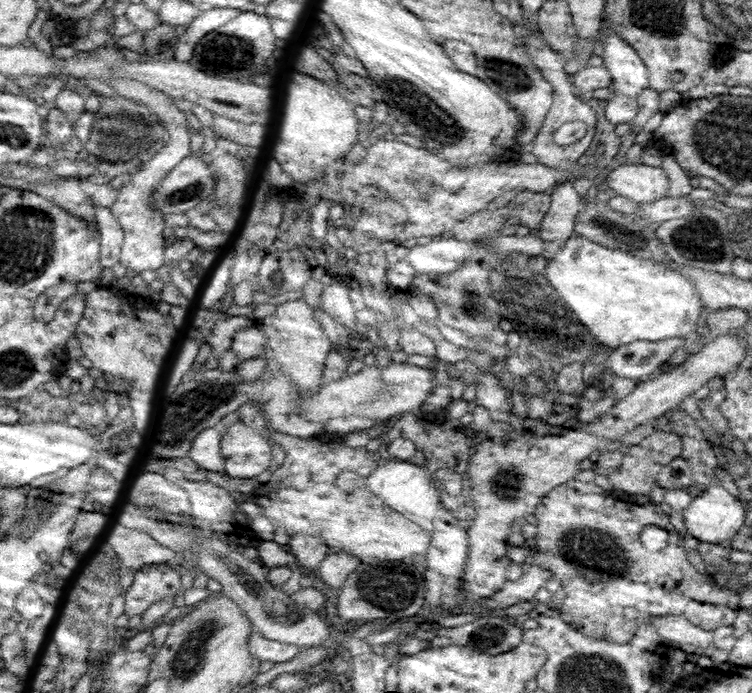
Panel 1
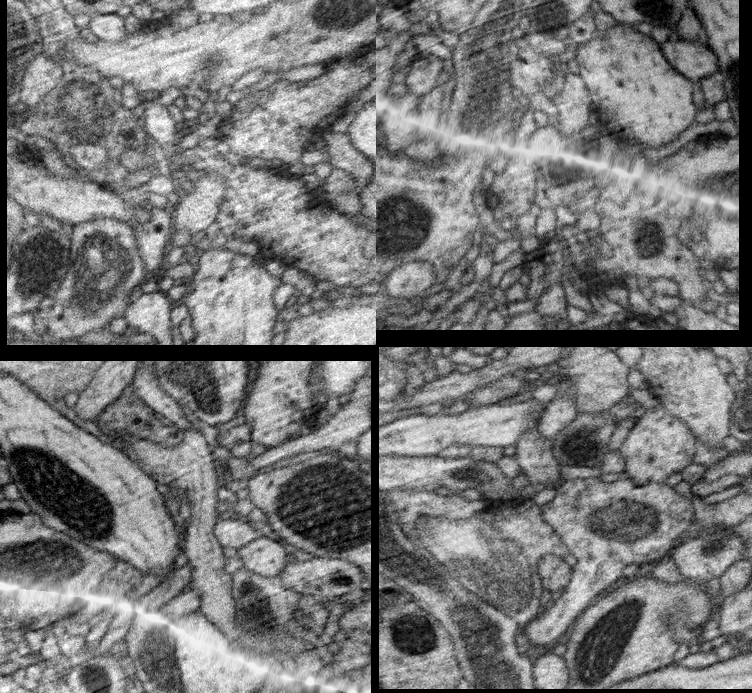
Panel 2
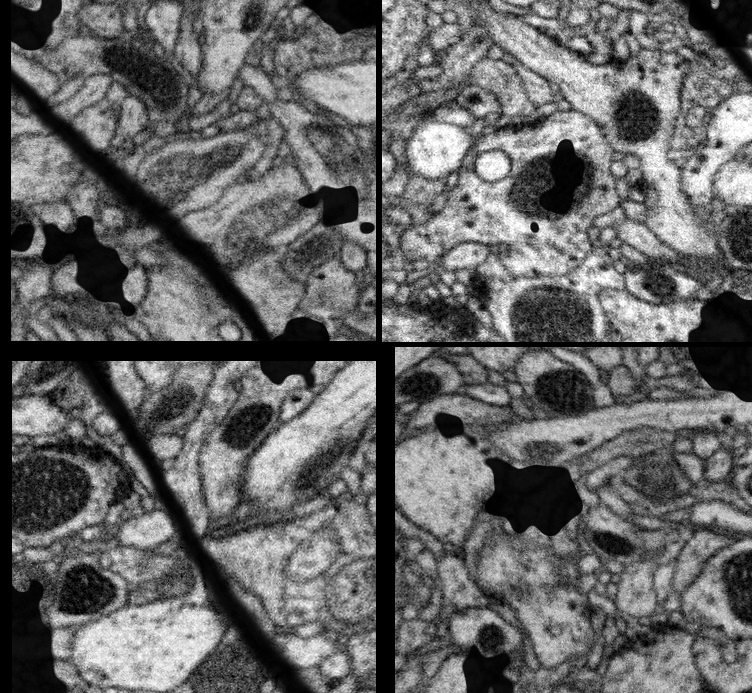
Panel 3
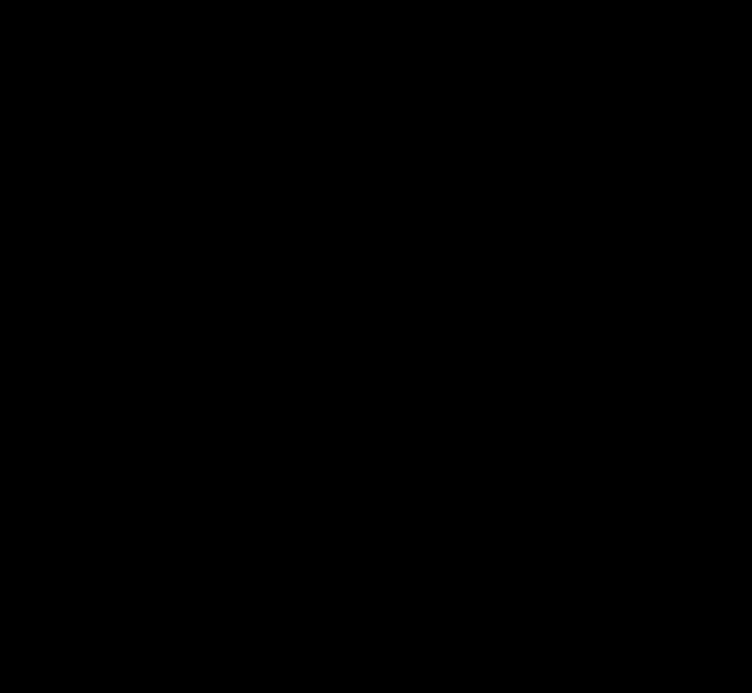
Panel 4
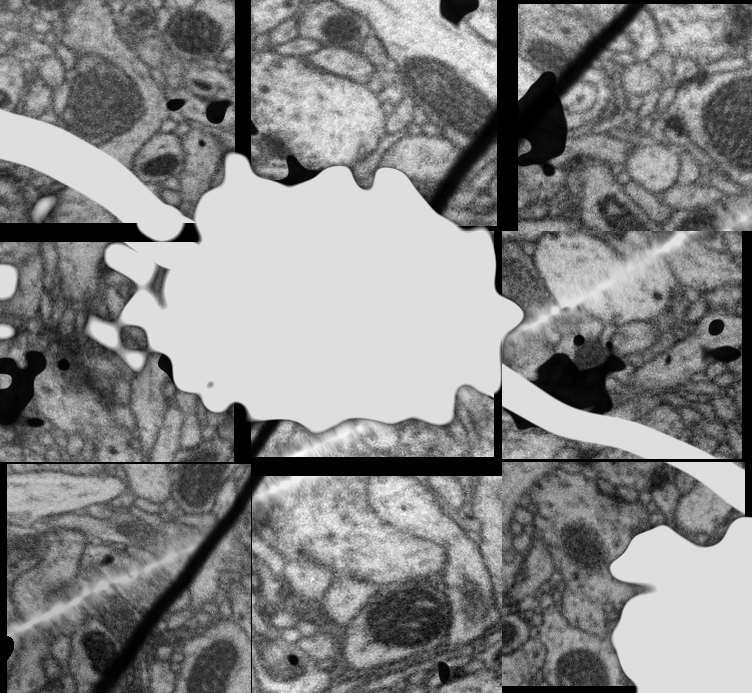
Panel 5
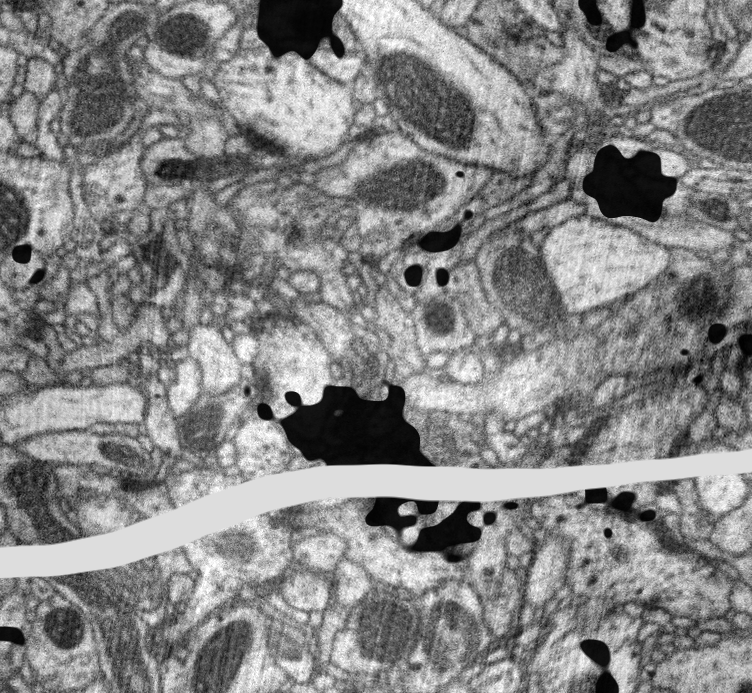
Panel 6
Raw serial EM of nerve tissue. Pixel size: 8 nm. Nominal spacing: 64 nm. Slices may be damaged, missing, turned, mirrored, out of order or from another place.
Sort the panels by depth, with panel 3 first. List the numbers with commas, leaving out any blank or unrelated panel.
3, 1, 5, 6, 2

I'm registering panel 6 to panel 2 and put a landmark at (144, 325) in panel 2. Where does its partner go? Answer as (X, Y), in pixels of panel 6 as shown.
(496, 692)

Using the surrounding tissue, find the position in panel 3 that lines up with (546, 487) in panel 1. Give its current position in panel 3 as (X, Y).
(602, 118)

